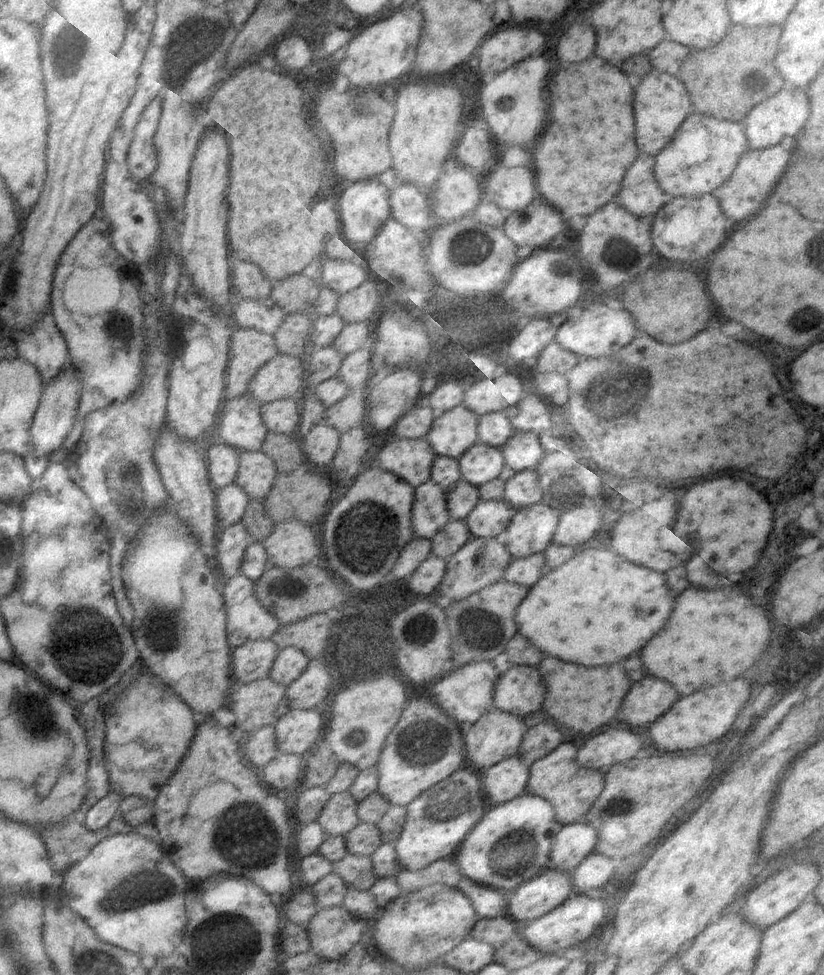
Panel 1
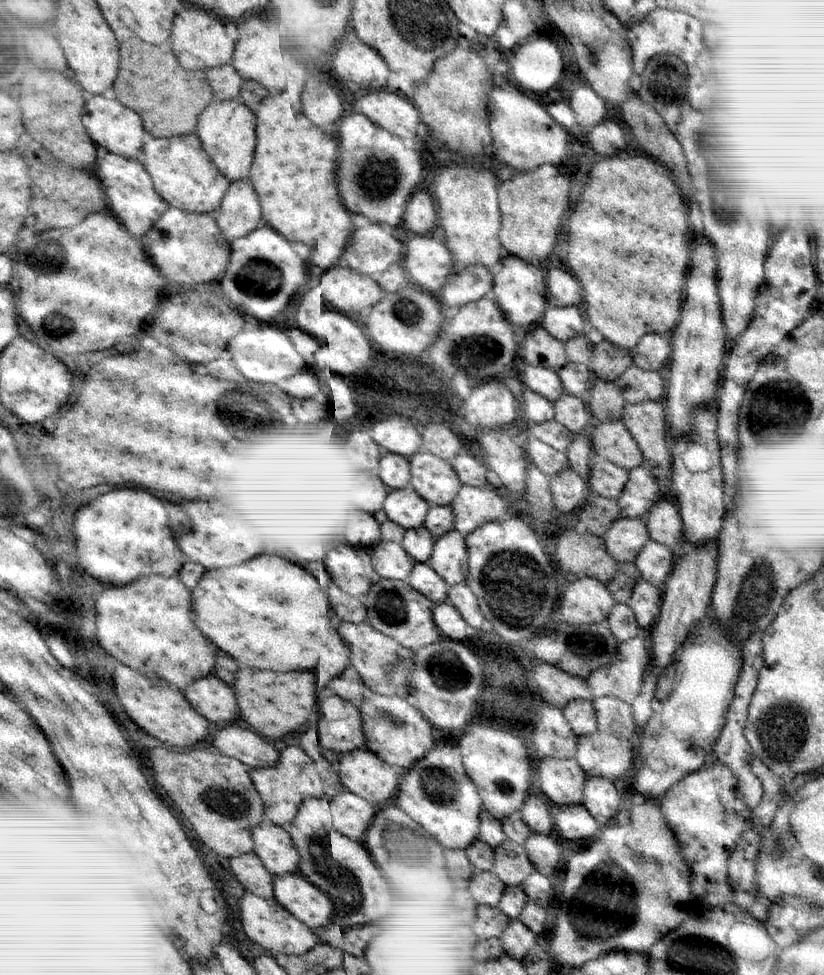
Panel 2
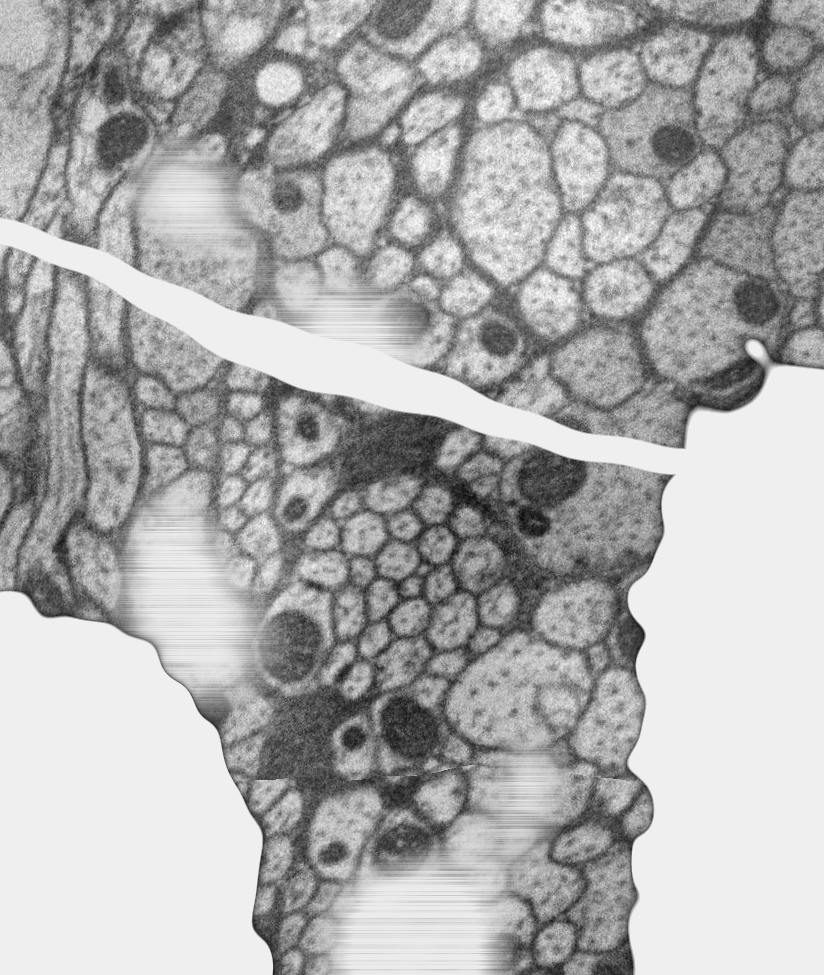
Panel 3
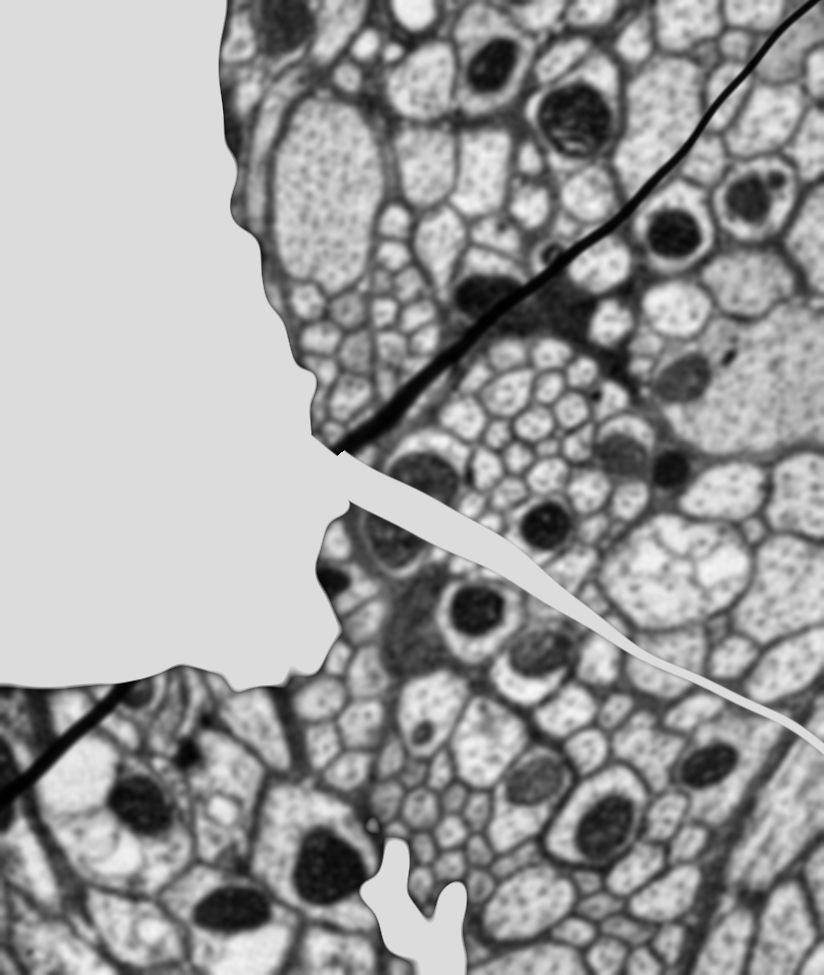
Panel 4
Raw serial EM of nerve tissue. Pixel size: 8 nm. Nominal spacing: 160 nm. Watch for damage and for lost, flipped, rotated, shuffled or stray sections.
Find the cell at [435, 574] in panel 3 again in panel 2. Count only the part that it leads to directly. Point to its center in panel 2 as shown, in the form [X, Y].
[360, 530]

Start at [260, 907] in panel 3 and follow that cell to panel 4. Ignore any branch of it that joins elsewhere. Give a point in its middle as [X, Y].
[351, 770]

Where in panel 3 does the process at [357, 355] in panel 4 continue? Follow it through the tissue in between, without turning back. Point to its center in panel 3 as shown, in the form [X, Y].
[201, 451]

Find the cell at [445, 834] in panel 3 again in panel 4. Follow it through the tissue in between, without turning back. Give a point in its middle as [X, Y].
[574, 708]

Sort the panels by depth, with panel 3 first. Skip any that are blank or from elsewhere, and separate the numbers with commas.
3, 1, 2, 4

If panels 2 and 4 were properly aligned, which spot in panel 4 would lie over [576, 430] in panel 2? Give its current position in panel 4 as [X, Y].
[387, 374]

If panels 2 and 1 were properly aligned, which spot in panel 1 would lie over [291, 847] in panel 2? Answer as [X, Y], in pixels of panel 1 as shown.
[564, 843]

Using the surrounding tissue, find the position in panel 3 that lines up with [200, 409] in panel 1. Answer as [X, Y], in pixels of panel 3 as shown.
[118, 534]

